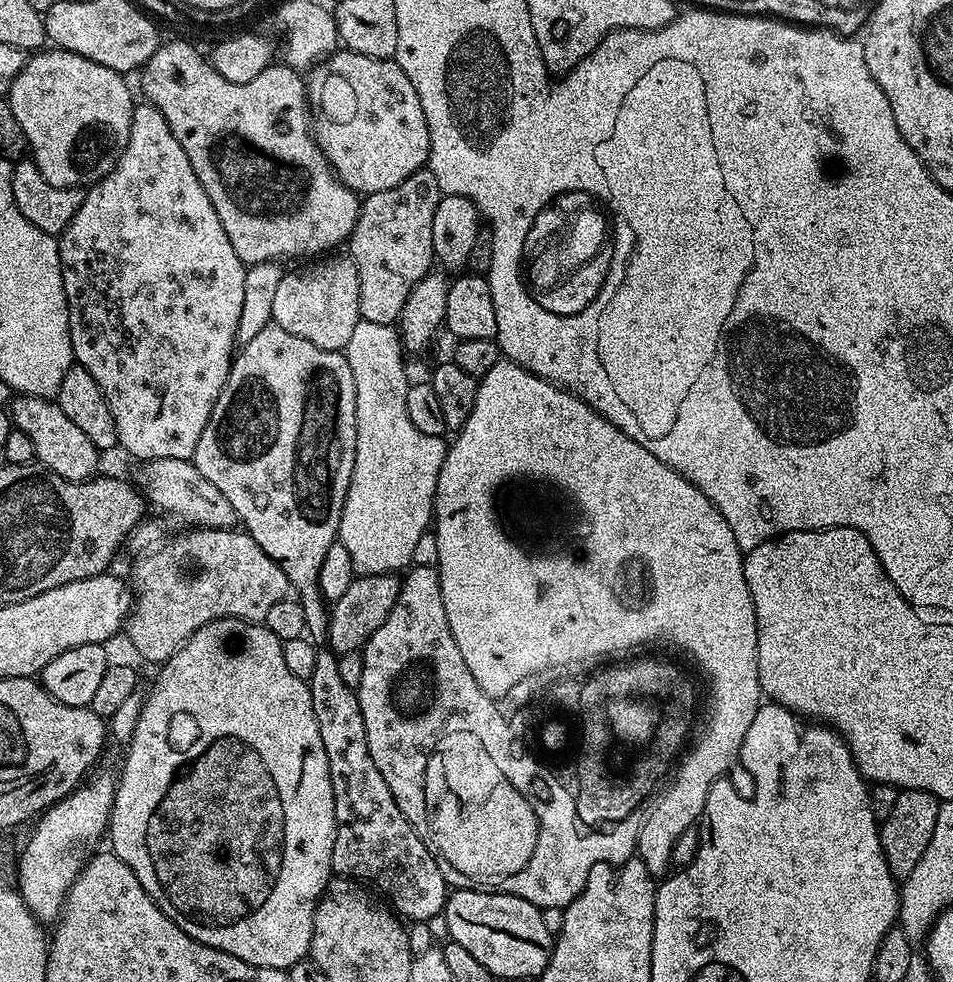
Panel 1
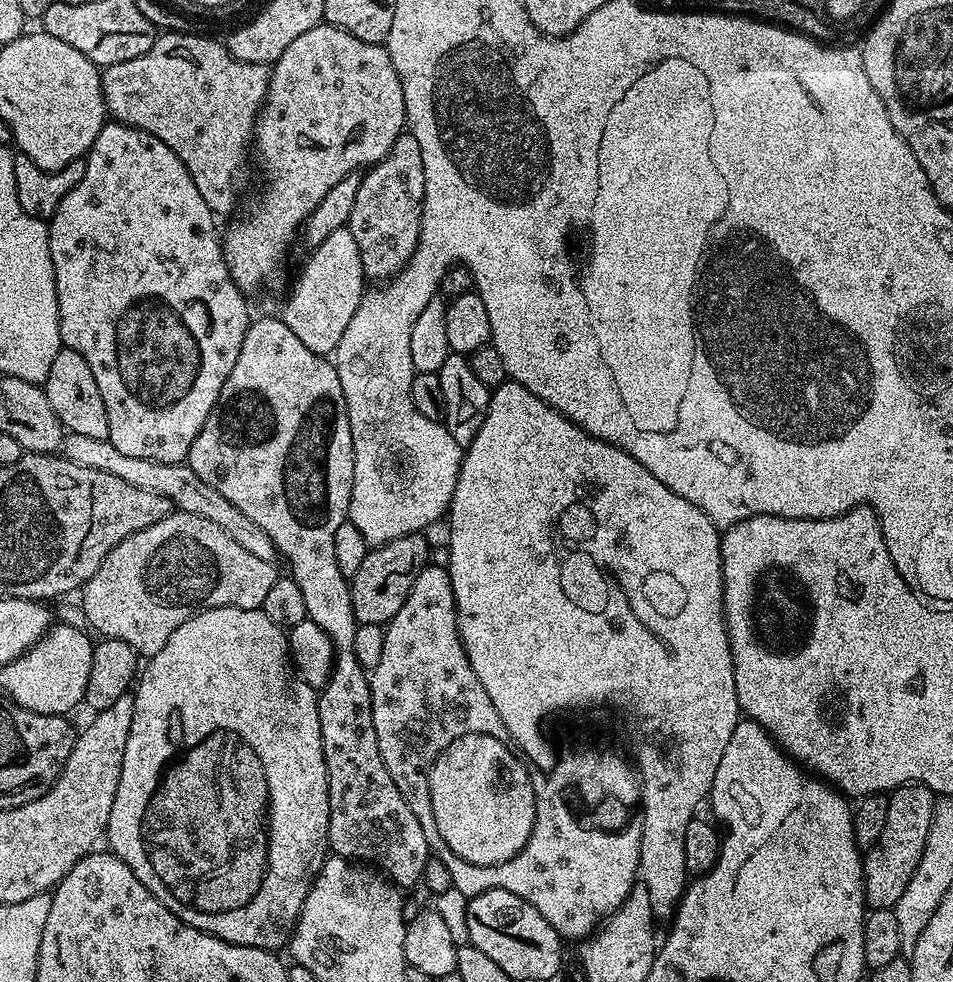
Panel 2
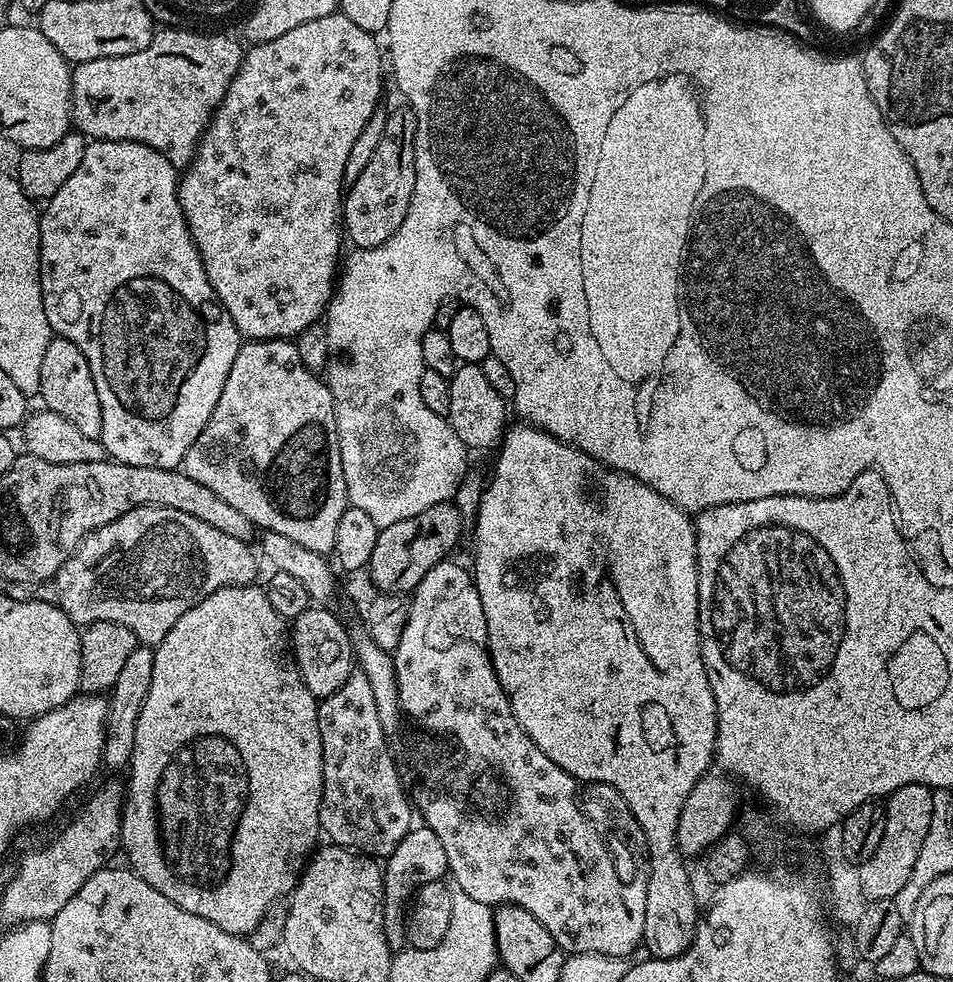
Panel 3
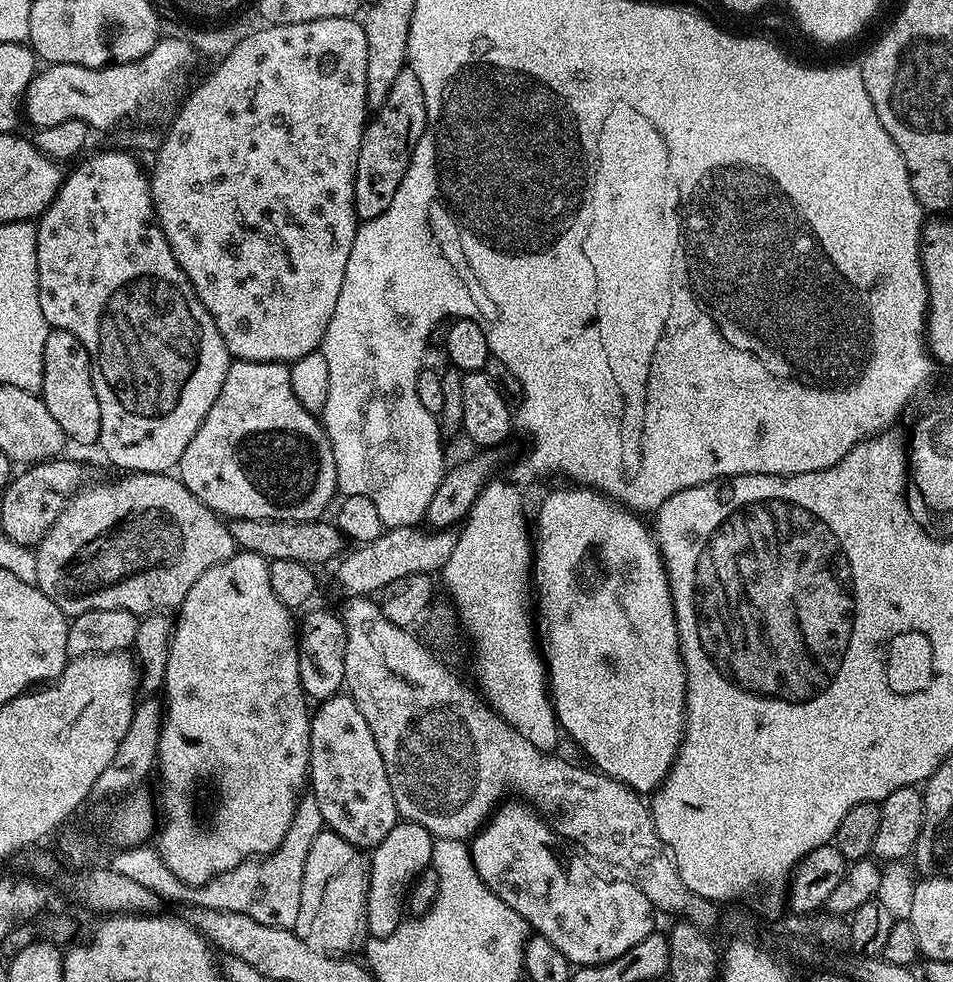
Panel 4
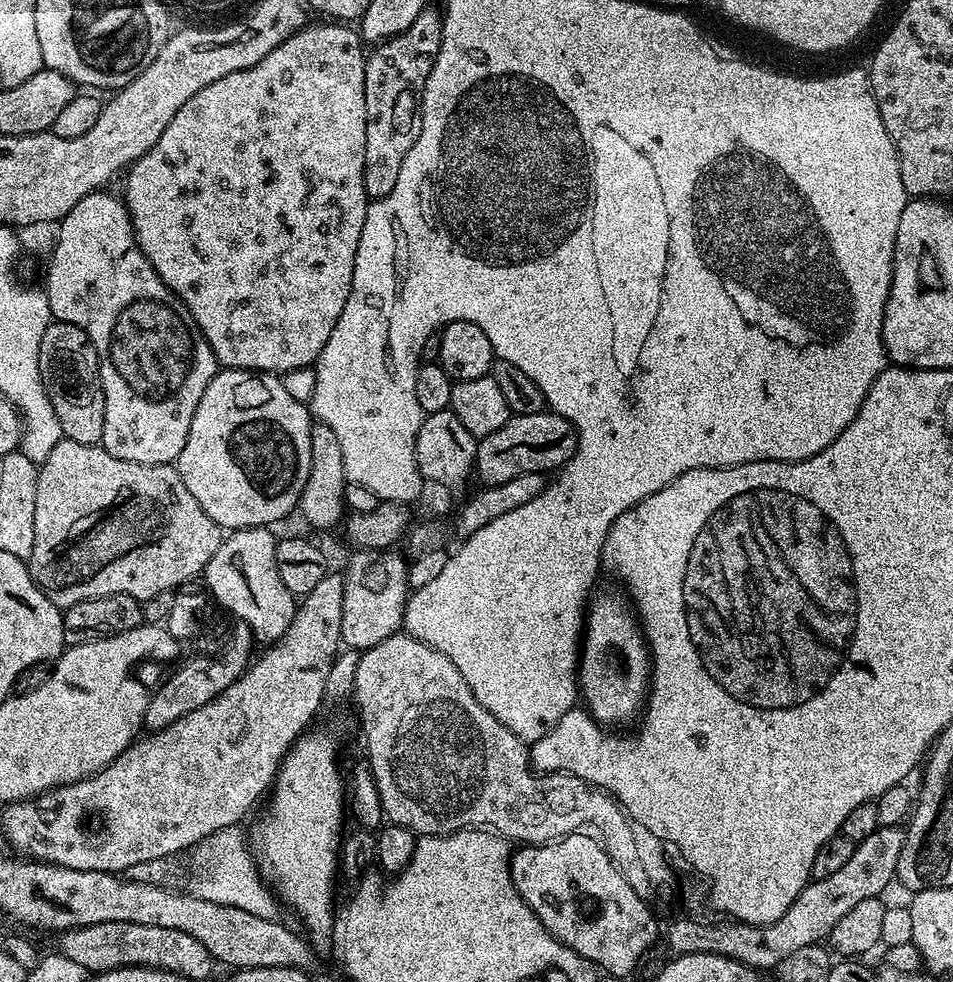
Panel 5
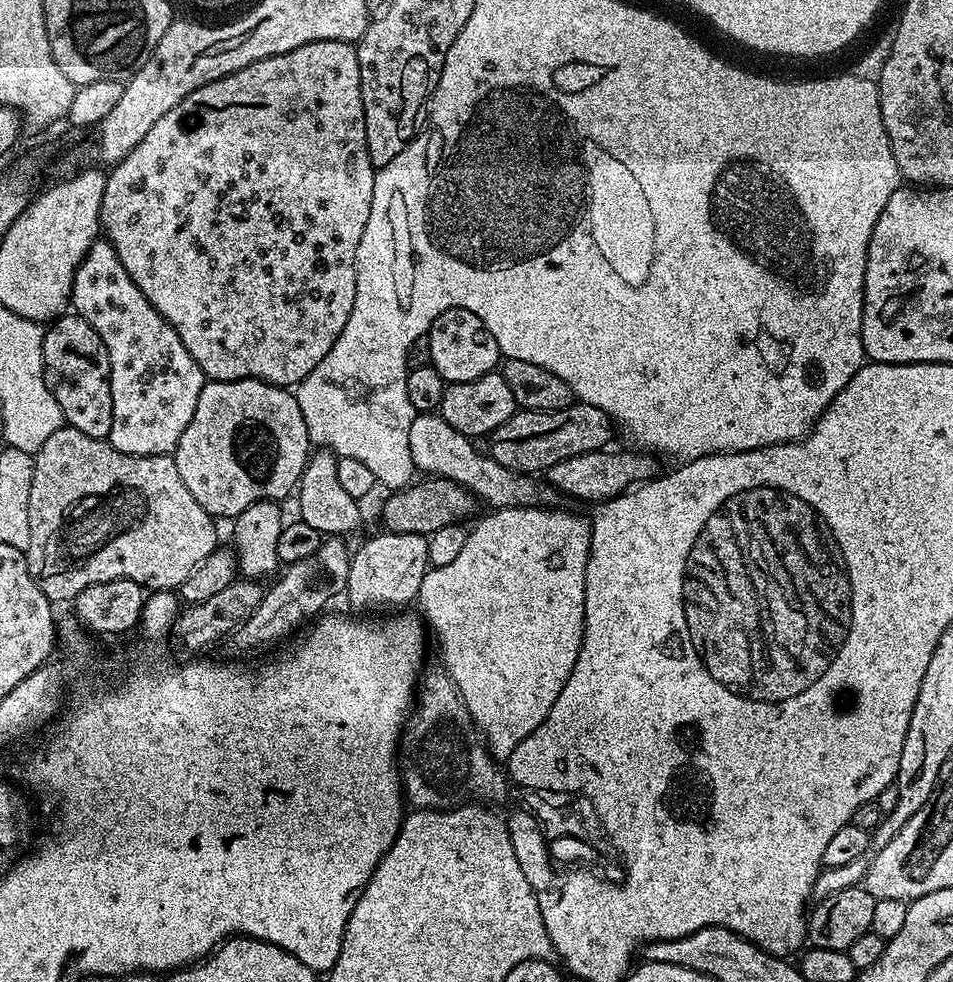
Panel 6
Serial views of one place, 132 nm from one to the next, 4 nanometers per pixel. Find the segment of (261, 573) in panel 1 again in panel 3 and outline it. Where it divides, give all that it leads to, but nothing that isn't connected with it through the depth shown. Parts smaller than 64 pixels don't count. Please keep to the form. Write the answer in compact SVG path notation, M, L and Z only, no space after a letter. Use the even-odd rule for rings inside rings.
M153 504L138 506L97 528L76 547L76 553L54 577L58 603L77 626L118 622L118 626L126 626L126 630L133 632L141 645L155 646L170 634L174 622L178 622L186 610L214 594L214 590L251 584L257 579L257 553L252 553L248 547L245 541L230 538L230 534L222 534L222 530L214 530L214 526L194 518L194 514L182 514L182 510Z

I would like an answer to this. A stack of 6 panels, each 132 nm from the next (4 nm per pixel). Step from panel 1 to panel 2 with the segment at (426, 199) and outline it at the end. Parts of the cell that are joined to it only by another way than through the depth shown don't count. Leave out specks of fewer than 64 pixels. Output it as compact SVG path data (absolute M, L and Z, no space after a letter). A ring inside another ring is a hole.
M402 134L382 158L361 175L354 210L350 210L348 230L358 242L364 275L369 281L387 282L410 262L420 241L424 209L424 171L418 138Z

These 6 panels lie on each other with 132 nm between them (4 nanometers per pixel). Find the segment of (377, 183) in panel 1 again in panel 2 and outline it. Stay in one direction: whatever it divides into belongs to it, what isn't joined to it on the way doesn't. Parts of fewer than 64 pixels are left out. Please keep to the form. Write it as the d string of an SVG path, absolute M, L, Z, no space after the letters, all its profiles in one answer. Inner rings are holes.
M322 22L318 26L314 26L314 30L306 30L306 34L298 34L298 38L294 38L294 42L290 42L290 46L286 46L286 50L282 50L276 63L271 65L270 71L272 77L268 83L268 93L264 99L264 107L260 109L260 115L256 118L254 133L254 152L255 155L256 152L260 155L260 164L264 167L264 197L257 202L256 208L250 209L241 220L234 221L225 232L224 229L222 232L224 257L228 263L230 278L234 278L236 285L245 294L256 292L259 288L283 286L284 259L288 256L288 247L295 240L297 243L298 233L303 229L304 221L308 219L314 206L318 206L318 202L322 202L322 198L326 198L326 190L338 186L338 182L342 182L342 178L346 178L346 174L367 170L382 158L386 158L390 146L394 146L394 142L406 128L406 102L402 98L402 82L394 70L394 62L390 62L390 54L384 44L362 42L362 38L354 38L354 34L346 34L346 30Z

